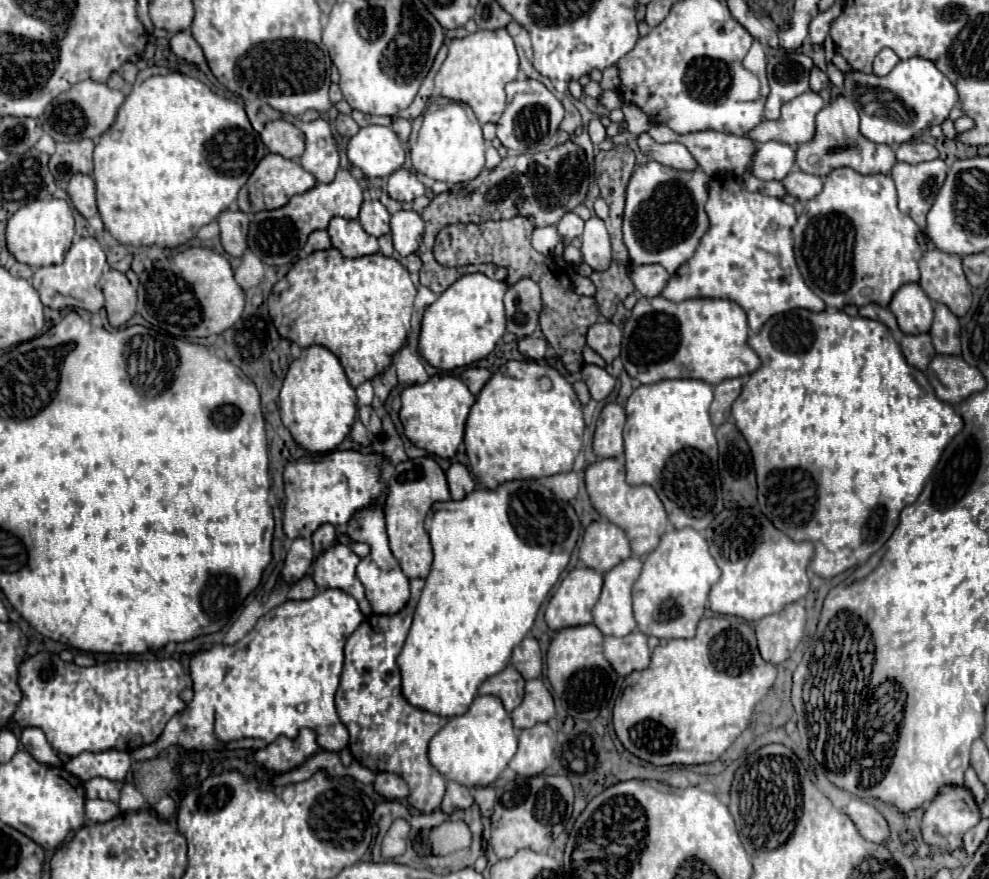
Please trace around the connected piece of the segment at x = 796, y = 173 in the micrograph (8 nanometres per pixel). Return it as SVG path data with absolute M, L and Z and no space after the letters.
M794 169L782 179L782 185L788 195L792 195L800 201L808 201L820 193L822 181L814 175L804 175L800 169Z

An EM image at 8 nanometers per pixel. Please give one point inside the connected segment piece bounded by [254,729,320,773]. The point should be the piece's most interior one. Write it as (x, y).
(284, 754)

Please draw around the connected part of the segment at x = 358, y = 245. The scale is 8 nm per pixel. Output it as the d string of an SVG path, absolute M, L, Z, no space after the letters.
M334 217L328 225L328 235L332 247L336 247L344 257L364 257L378 253L378 239L368 235L358 219Z

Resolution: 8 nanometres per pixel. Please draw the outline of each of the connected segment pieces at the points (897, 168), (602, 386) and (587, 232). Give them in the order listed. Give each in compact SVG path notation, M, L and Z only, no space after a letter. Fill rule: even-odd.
M942 159L922 161L916 165L896 161L890 171L898 189L900 211L910 215L922 229L926 227L926 213L930 211L946 173L948 167Z
M584 365L582 367L582 381L586 383L588 391L590 391L590 397L596 399L596 401L602 401L610 395L610 391L614 389L614 383L616 379L602 367L598 365Z
M592 215L586 221L580 251L582 251L584 263L588 263L594 271L606 271L610 267L610 261L612 261L610 237L600 217Z

